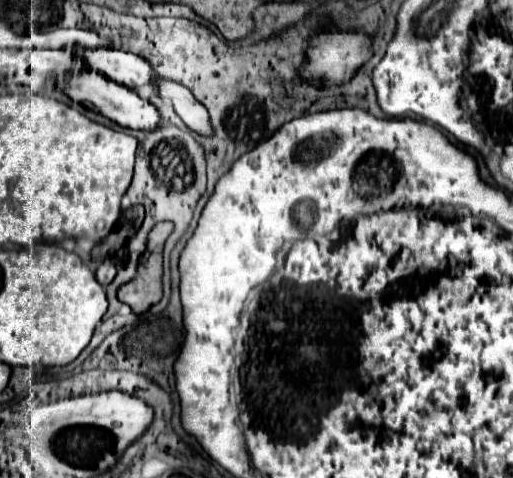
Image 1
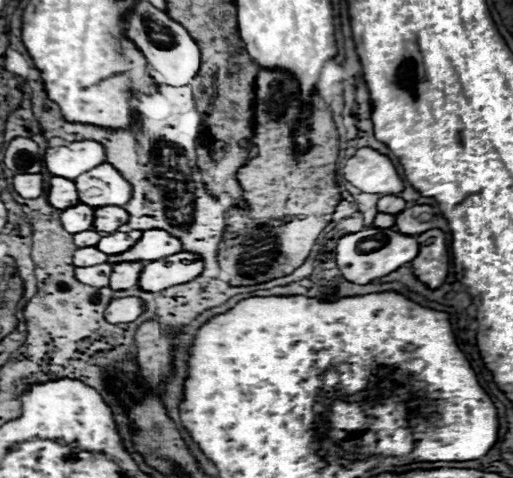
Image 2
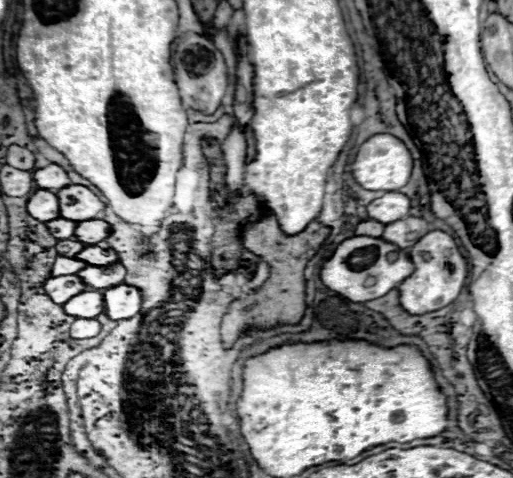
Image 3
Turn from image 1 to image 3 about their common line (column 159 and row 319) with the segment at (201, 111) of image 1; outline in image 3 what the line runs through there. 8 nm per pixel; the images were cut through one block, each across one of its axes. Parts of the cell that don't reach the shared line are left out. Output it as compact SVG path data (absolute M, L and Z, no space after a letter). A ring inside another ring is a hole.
M78 318L74 320L72 324L72 330L70 330L70 336L72 338L90 338L90 336L96 336L100 332L100 322L96 318Z

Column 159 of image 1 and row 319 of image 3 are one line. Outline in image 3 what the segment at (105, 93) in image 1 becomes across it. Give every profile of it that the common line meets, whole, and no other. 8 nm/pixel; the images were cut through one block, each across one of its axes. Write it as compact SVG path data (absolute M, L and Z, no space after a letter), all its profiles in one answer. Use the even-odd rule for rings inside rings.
M126 284L108 288L104 292L104 314L112 320L128 320L140 312L140 290Z

